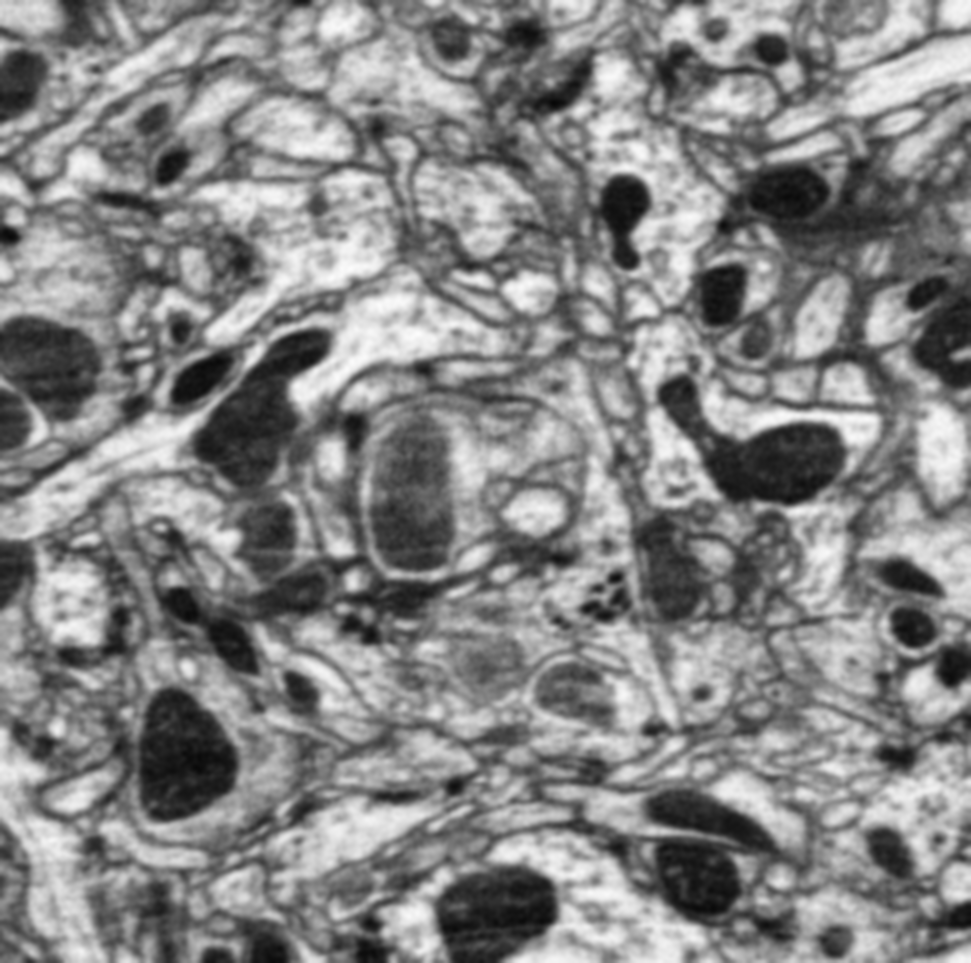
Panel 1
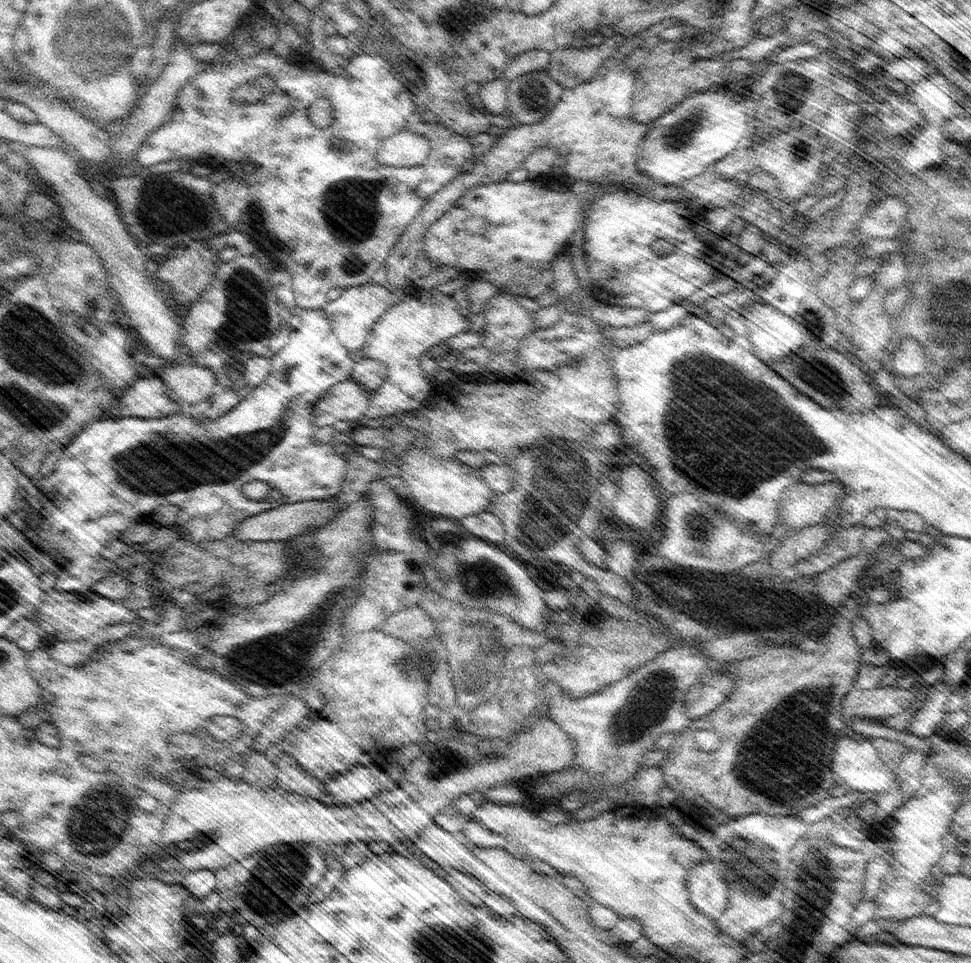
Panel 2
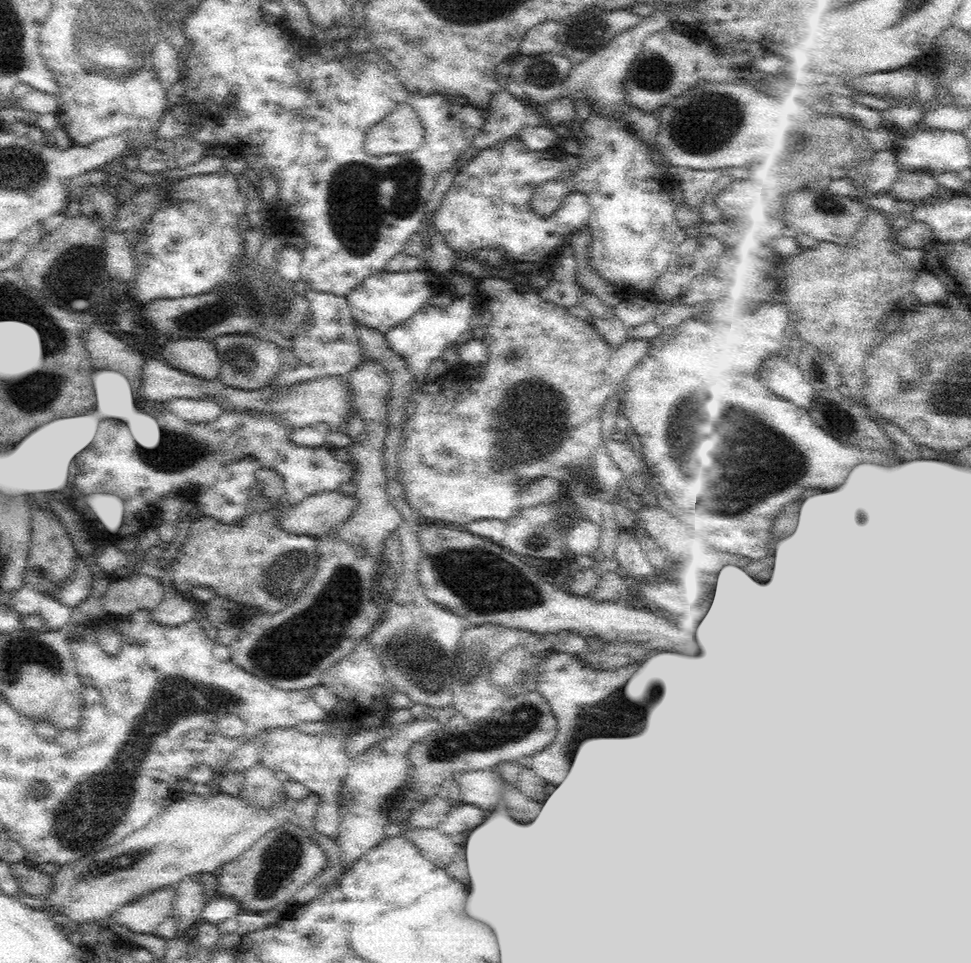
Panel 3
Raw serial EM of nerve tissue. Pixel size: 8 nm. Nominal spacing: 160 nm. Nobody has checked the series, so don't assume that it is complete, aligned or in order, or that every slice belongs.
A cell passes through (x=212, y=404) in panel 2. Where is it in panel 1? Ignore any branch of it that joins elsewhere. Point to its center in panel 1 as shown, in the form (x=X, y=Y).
(x=749, y=384)

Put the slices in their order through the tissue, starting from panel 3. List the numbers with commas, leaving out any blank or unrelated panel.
3, 2, 1

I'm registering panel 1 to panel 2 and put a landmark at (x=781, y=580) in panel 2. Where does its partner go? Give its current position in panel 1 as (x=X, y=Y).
(x=204, y=580)

